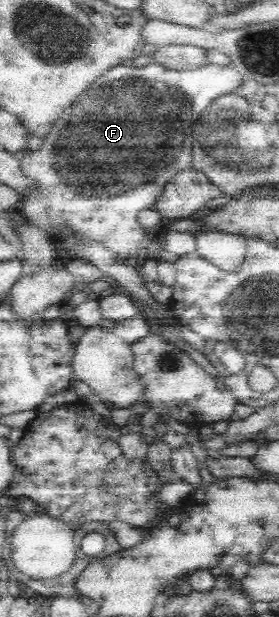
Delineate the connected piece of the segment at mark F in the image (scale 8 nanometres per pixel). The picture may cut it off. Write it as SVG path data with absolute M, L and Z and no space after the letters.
M155 62L149 63L149 66L135 68L135 66L114 66L107 73L104 73L95 84L85 90L85 94L81 94L73 106L69 106L69 110L65 110L63 114L59 115L57 122L53 124L51 132L39 141L32 145L23 154L20 160L21 171L31 178L33 183L39 185L39 192L29 198L29 200L20 200L20 210L31 223L39 225L41 229L52 234L59 227L69 229L69 233L75 231L81 237L93 239L93 241L101 242L111 251L115 258L122 262L130 257L137 256L143 252L147 244L147 237L142 226L137 222L137 216L141 210L151 209L162 190L183 170L191 169L190 162L192 161L192 124L194 124L200 114L207 110L217 98L224 97L225 94L235 92L237 88L243 85L243 76L240 72L235 70L235 66L223 66L215 64L205 64L194 69L187 69L184 71L171 70L157 64Z

